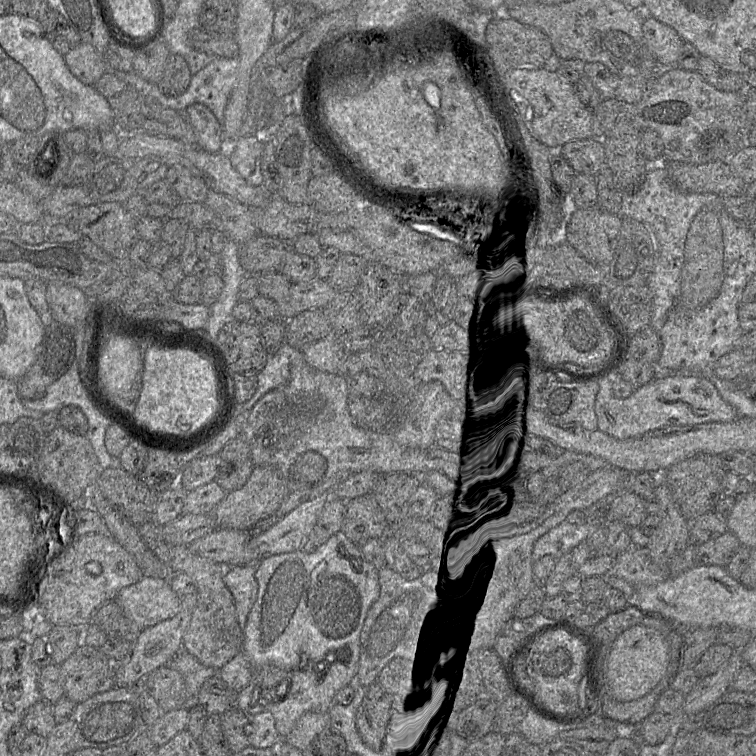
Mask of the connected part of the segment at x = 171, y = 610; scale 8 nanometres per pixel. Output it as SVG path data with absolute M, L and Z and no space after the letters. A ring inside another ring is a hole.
M143 576L138 582L122 588L116 601L125 615L132 620L136 630L140 631L176 615L181 609L182 598L171 588L167 579Z

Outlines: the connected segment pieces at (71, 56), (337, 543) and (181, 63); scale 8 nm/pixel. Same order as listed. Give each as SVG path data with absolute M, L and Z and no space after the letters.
M85 42L72 47L64 60L70 72L87 85L95 86L107 71L104 55Z
M343 531L330 536L311 552L296 550L262 558L256 568L256 601L248 618L248 641L255 669L272 665L291 672L287 694L264 705L276 721L280 737L286 737L305 712L327 712L336 702L337 692L350 684L358 671L360 633L373 603L380 592L378 569L363 555L361 546Z
M171 53L159 89L166 96L182 95L190 85L192 73L183 56Z

